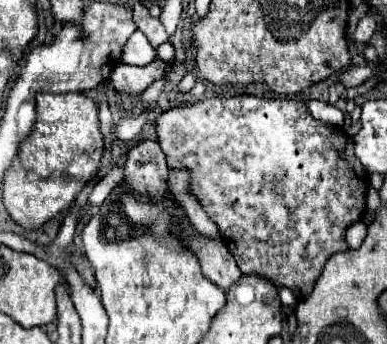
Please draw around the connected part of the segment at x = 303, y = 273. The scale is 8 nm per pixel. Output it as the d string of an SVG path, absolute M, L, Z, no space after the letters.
M241 95L241 97L229 97L229 99L203 99L197 103L185 103L181 107L173 107L173 109L165 111L159 117L157 135L159 135L161 147L167 155L169 167L171 169L173 167L187 167L191 171L191 189L193 189L195 197L205 207L209 217L217 223L223 239L227 239L227 247L229 247L231 255L235 257L235 261L243 273L261 275L261 277L269 279L271 283L275 283L277 287L289 287L293 293L297 293L295 297L303 301L313 291L315 281L319 279L327 259L335 253L347 251L345 229L353 221L363 217L369 175L363 169L363 165L359 163L359 159L355 159L355 153L351 149L351 139L343 133L343 129L311 117L311 113L307 111L303 101L297 101L297 99L291 99L291 101L289 99L259 99L259 97L251 97L251 95Z

